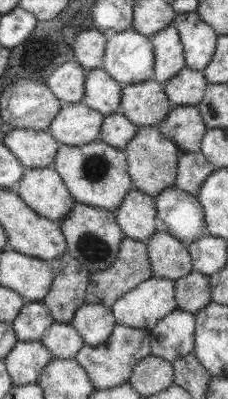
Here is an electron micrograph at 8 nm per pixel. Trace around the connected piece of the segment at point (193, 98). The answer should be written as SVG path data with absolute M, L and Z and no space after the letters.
M186 67L165 84L167 96L173 105L197 106L206 96L209 82L203 71Z

